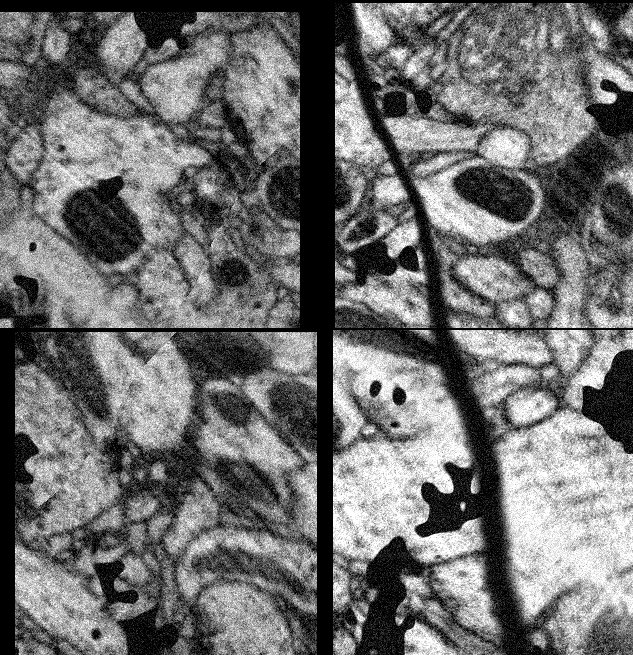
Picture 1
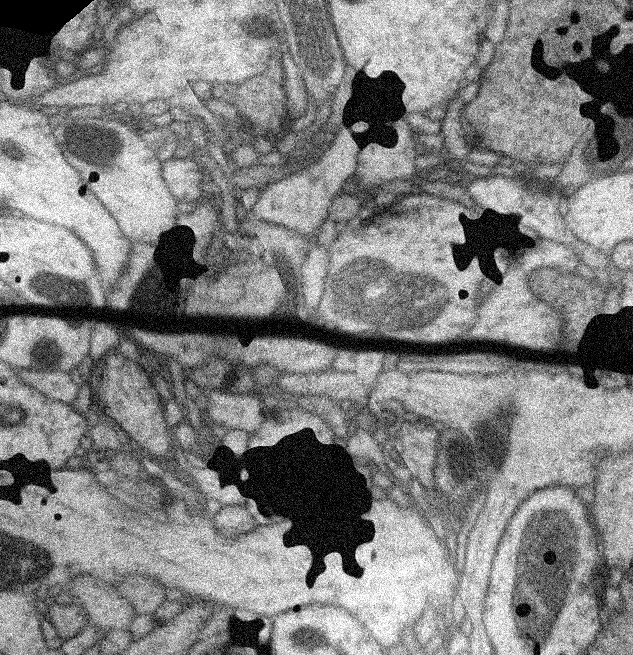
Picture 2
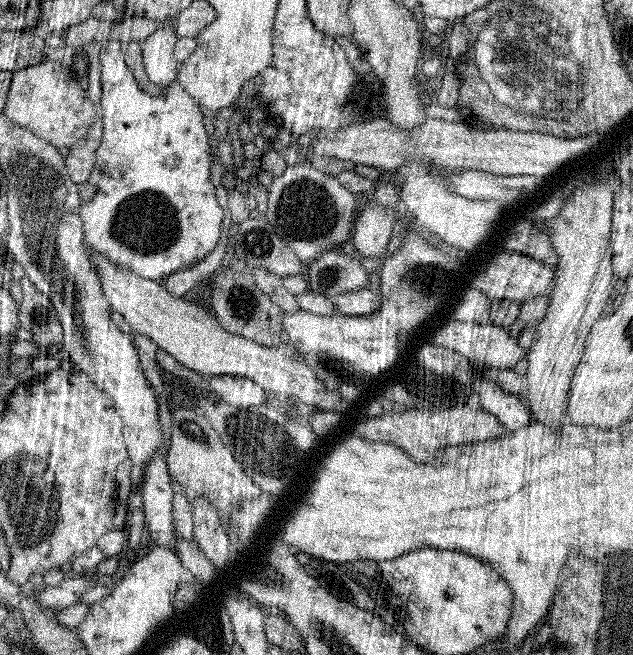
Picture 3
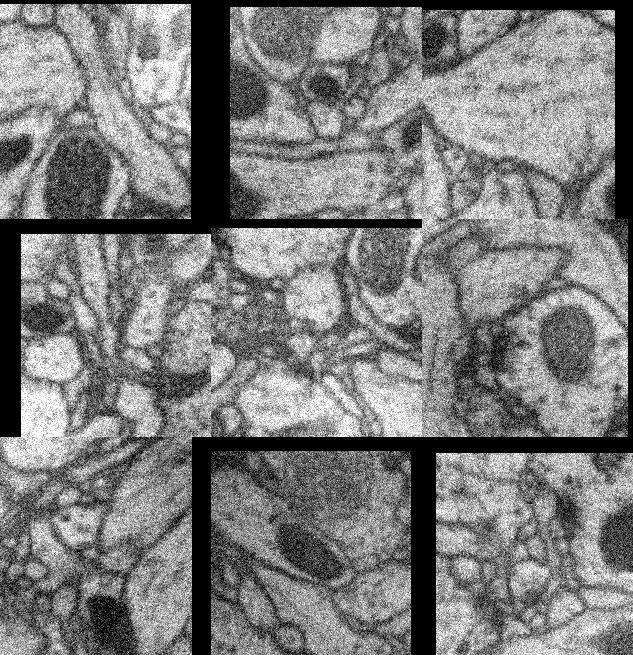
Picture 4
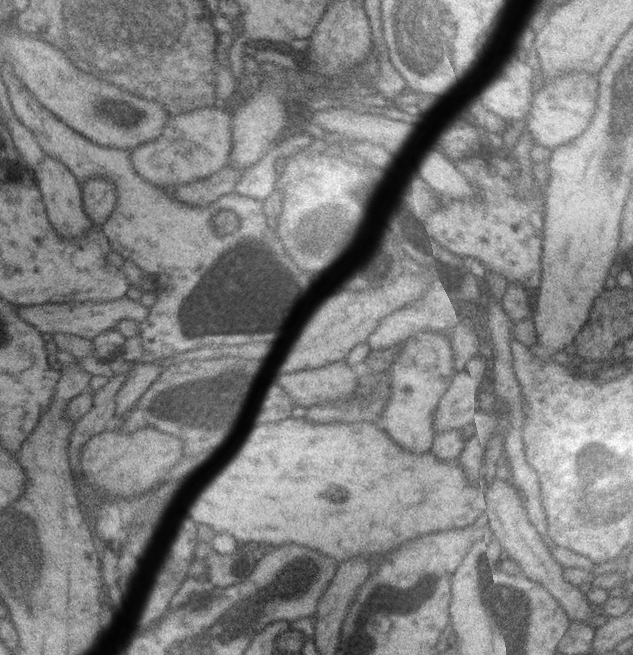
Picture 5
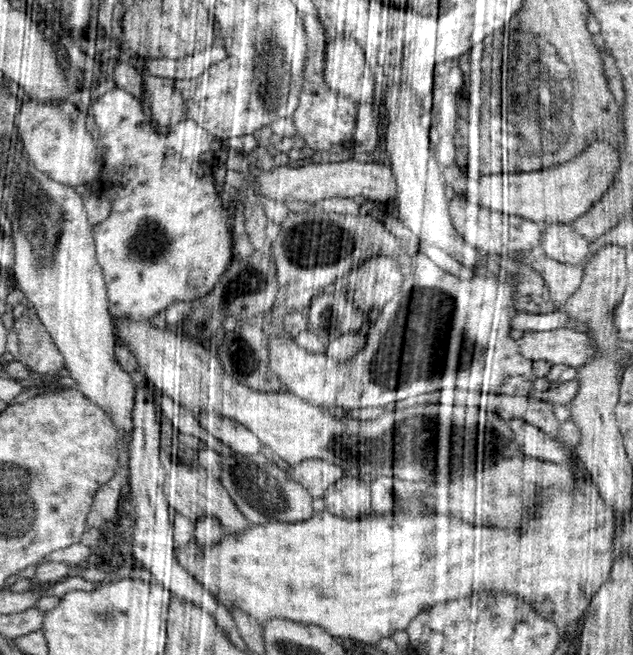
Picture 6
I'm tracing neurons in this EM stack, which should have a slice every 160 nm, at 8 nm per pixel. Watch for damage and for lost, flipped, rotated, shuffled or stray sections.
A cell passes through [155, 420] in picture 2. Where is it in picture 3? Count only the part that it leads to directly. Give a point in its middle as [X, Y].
[41, 320]

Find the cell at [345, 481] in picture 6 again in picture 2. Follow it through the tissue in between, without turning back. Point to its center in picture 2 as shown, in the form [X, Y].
[412, 451]

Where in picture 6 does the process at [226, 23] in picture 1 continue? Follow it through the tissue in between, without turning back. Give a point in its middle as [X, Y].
[191, 68]

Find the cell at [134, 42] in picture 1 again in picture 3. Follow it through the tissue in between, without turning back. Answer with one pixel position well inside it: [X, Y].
[158, 56]

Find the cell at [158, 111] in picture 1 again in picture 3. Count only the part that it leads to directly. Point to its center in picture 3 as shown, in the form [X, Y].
[237, 46]

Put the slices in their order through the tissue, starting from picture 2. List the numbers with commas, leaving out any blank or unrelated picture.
2, 4, 5, 6, 3, 1

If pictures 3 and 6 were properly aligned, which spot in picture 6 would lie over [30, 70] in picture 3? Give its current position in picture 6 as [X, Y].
[24, 106]

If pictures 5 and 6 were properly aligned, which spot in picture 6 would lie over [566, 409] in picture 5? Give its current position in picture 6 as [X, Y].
[75, 426]

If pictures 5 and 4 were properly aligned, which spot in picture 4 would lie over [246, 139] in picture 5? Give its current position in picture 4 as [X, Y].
[231, 368]

